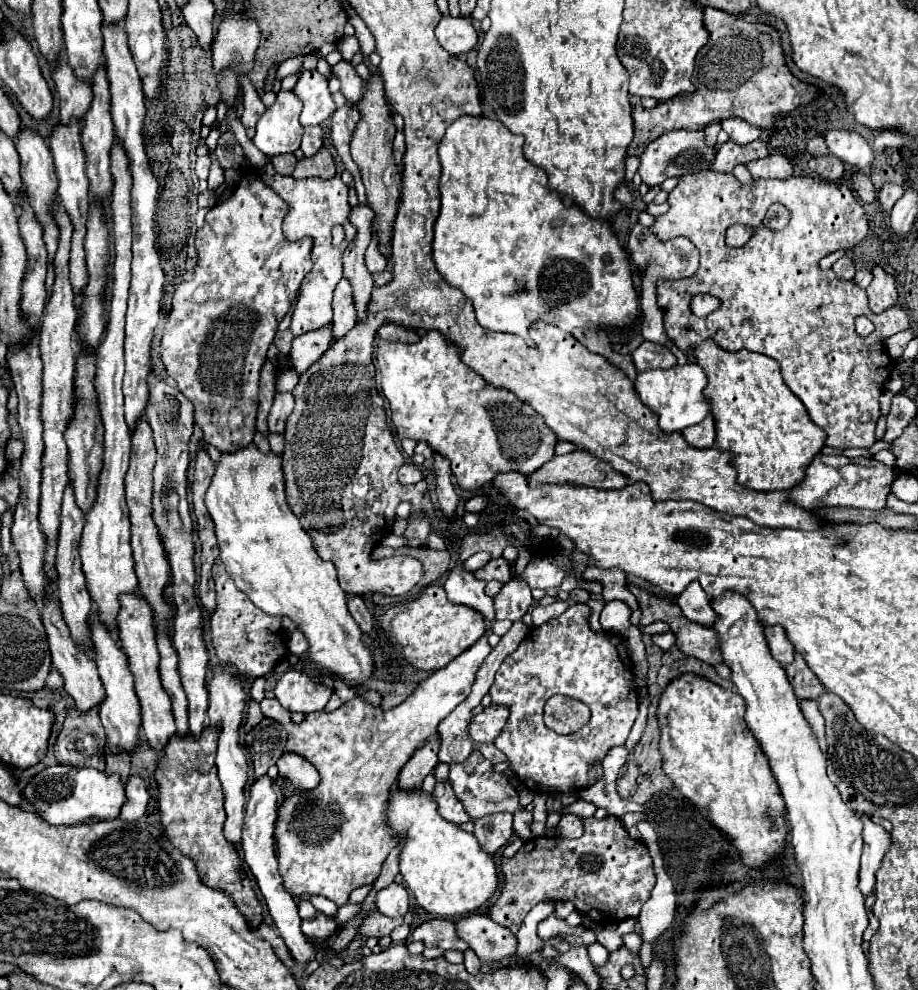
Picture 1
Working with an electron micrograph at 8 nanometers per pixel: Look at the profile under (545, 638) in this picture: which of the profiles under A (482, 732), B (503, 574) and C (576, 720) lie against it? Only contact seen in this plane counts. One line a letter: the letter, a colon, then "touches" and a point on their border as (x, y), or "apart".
A: touches (507, 717)
B: apart
C: touches (571, 698)

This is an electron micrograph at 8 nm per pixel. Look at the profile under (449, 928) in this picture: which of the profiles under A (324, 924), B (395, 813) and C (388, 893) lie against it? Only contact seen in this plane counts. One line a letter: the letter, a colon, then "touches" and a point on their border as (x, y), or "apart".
A: apart
B: touches (443, 917)
C: apart

